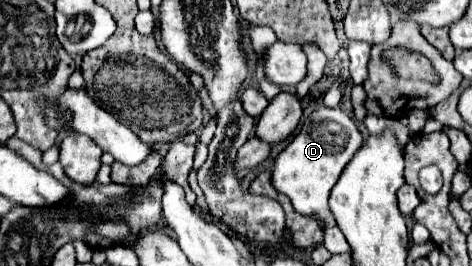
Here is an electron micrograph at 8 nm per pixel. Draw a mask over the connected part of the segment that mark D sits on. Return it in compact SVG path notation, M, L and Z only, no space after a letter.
M318 108L306 116L294 140L276 156L272 166L272 186L292 200L292 206L304 214L314 216L324 228L334 226L328 208L330 190L338 182L342 170L364 144L354 120L340 108Z

